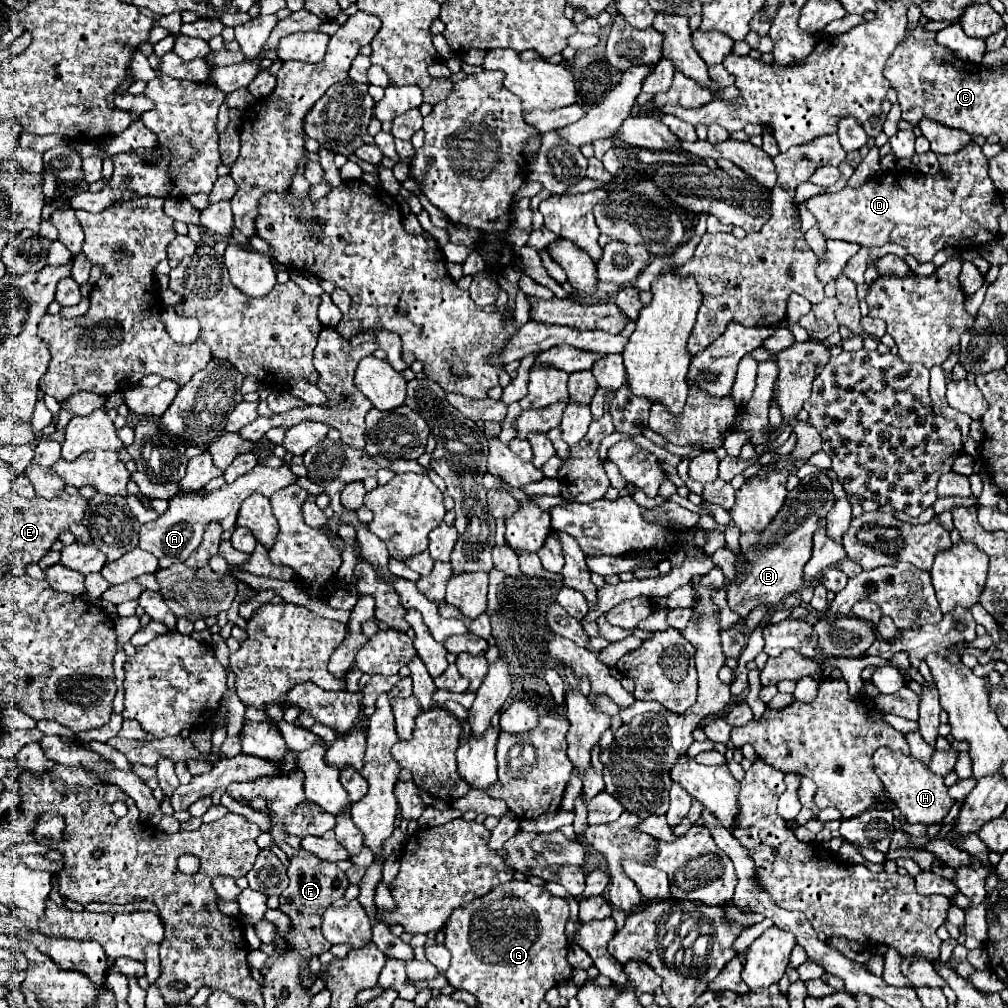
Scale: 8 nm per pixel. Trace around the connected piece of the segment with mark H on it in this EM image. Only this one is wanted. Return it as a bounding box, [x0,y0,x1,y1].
[874,748,954,826]

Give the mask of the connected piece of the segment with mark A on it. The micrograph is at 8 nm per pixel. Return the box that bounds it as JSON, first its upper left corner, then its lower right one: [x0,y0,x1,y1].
[138,464,298,568]

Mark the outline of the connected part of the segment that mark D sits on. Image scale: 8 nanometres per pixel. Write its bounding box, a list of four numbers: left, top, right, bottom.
[806,142,1004,262]

